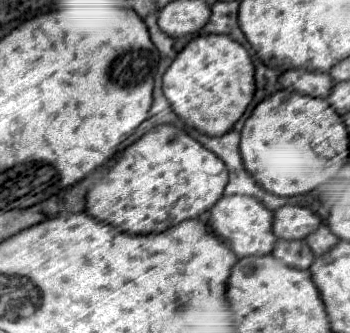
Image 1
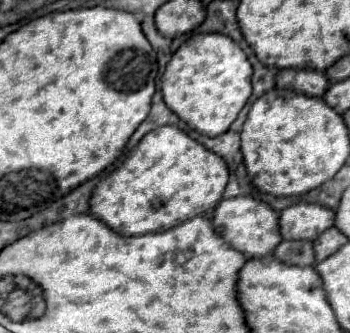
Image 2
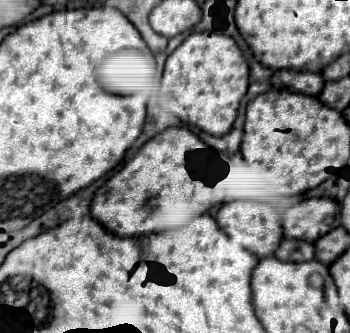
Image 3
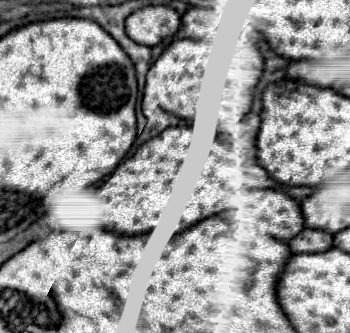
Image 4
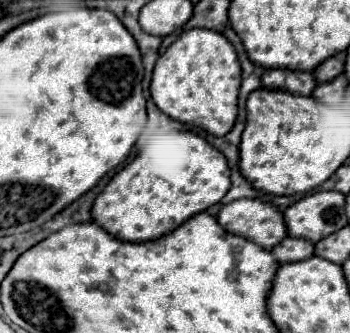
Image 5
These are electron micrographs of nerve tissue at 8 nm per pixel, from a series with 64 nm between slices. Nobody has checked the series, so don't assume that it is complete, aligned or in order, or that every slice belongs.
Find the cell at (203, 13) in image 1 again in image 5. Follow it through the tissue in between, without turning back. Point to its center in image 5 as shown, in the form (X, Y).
(164, 15)

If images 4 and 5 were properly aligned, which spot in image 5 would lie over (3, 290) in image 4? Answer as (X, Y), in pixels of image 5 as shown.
(17, 279)

